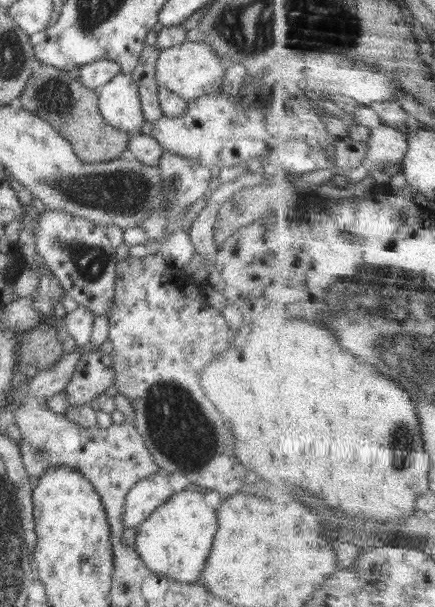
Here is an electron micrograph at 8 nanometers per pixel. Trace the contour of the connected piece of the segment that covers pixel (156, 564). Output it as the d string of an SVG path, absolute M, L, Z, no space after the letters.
M184 489L175 492L138 526L133 547L147 569L157 575L186 584L204 585L201 572L205 569L206 559L217 532L215 515L216 509L207 505L203 494Z

